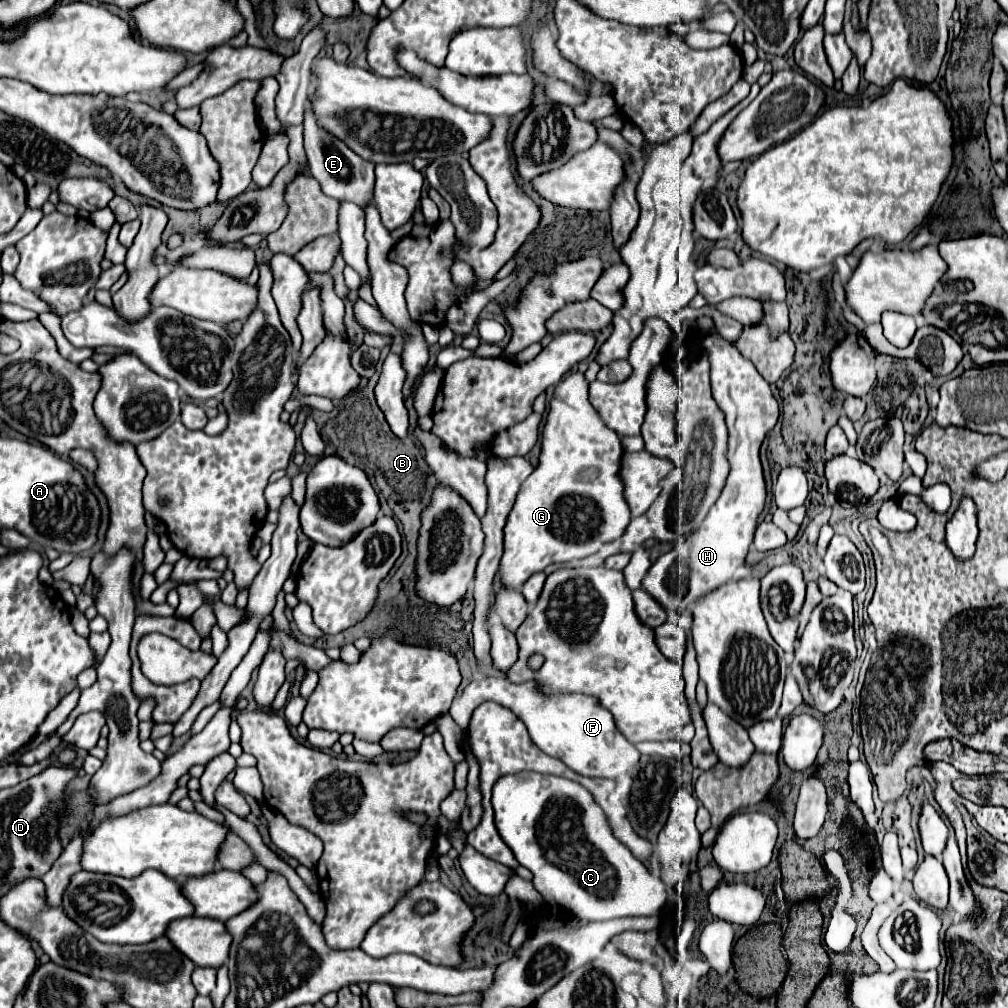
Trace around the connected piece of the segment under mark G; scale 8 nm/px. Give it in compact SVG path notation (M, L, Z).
M569 372L555 386L541 438L537 468L523 482L505 524L505 552L497 578L505 588L521 588L549 564L587 558L607 542L623 536L631 510L623 496L621 440L603 428L587 400L589 382L581 372Z

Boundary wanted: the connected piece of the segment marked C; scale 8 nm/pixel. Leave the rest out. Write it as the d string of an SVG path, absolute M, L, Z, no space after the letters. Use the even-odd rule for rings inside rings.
M537 772L509 774L493 786L495 826L503 842L511 848L521 866L533 872L537 892L555 908L569 912L583 920L611 920L619 916L655 916L667 902L667 884L653 876L631 852L619 842L591 792L581 784Z

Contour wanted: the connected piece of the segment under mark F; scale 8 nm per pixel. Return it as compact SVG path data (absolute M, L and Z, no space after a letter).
M501 676L481 680L473 680L451 704L449 714L459 724L463 732L463 748L465 748L465 760L469 764L469 776L467 776L467 808L461 814L461 828L465 832L471 832L481 818L481 794L477 790L479 784L479 762L469 750L469 720L473 710L483 702L497 702L511 712L515 712L523 724L529 730L529 736L533 744L543 750L545 754L551 754L553 758L563 760L571 770L591 776L591 778L617 778L619 774L631 770L635 762L639 760L639 750L617 730L613 714L603 708L593 696L585 694L545 694L541 692L539 684L535 680L529 680L525 684L513 684L509 680L503 680Z

